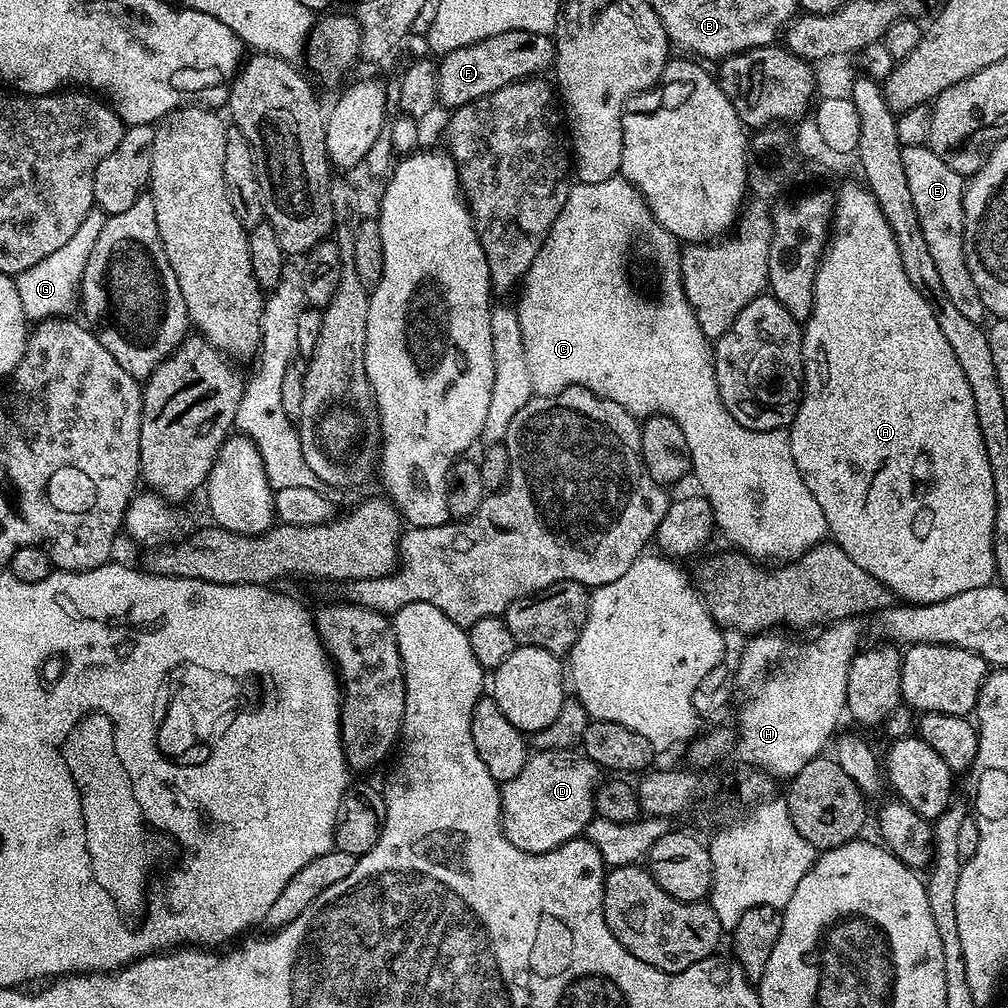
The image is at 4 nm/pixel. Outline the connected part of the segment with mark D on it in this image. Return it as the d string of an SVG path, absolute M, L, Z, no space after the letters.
M533 751L528 757L526 766L522 766L520 773L513 780L503 781L500 789L504 837L514 846L518 846L518 850L537 854L553 852L555 848L562 847L567 840L577 839L594 819L596 794L602 784L600 776L602 776L600 767L579 751Z

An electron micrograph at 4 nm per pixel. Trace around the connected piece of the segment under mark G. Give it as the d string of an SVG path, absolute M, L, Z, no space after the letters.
M93 208L88 212L78 231L66 242L65 246L47 255L41 262L35 263L15 275L18 298L21 299L22 310L26 320L39 322L51 316L66 316L73 306L77 305L80 280L84 276L86 262L89 261L90 251L98 240L105 225L107 216L100 209Z

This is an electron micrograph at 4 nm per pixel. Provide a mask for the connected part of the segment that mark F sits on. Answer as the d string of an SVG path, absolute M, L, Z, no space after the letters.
M526 30L500 33L477 44L446 52L436 70L438 74L437 101L441 105L445 104L448 110L455 110L494 90L502 90L502 86L512 84L515 80L539 77L547 68L549 71L555 65L556 53L556 46L551 35L530 33Z

